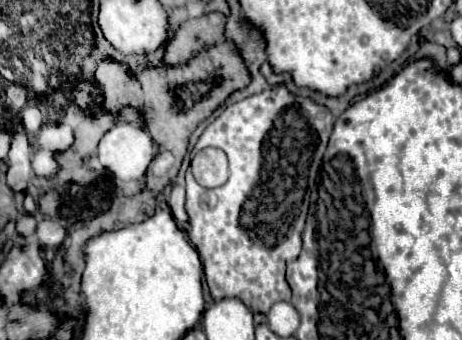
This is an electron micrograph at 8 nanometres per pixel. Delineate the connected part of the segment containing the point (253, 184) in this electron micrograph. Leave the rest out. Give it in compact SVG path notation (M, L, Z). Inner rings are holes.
M274 85L274 87L268 87L264 89L262 93L258 95L252 95L252 97L246 97L234 105L228 105L220 117L216 117L216 121L212 121L204 133L200 135L198 143L196 143L196 149L204 149L204 147L218 147L222 149L226 155L228 155L228 161L230 161L230 179L216 187L216 189L206 189L202 185L196 183L196 179L192 177L190 171L186 171L186 213L188 213L188 223L190 223L190 229L188 229L188 237L190 241L194 243L194 247L198 249L200 253L200 259L204 261L204 275L206 275L206 283L208 283L208 289L212 293L212 299L226 299L226 297L236 297L240 299L246 307L252 309L252 313L262 313L266 315L268 309L278 303L278 301L290 301L290 287L284 279L284 271L286 271L286 263L288 259L294 259L298 257L300 249L302 249L302 231L304 231L304 221L306 221L306 213L308 213L308 185L310 181L316 179L316 173L320 169L320 161L324 151L326 151L326 145L328 145L328 137L332 133L332 115L330 111L324 107L324 105L318 105L314 103L310 97L300 97L300 95L294 95L286 89L286 85Z

